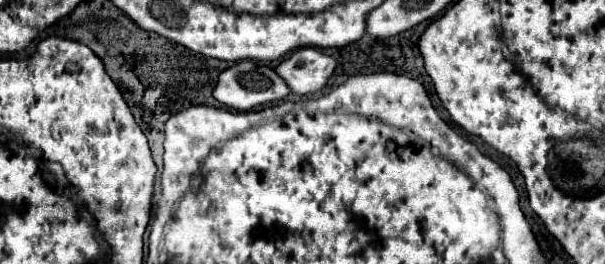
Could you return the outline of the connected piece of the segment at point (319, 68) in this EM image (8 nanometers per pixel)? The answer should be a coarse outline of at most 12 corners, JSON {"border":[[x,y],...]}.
{"border":[[303,47],[277,65],[293,93],[327,85],[335,59]]}

